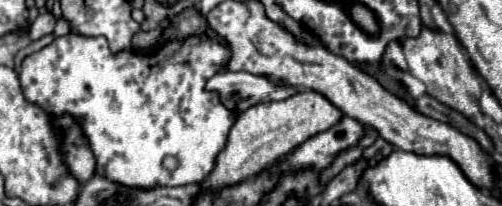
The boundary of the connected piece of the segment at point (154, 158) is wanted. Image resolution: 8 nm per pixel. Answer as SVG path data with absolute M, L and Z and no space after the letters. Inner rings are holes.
M70 33L24 59L22 91L28 101L40 105L50 115L70 113L80 117L84 133L88 133L88 141L96 153L96 173L102 171L106 177L112 177L112 181L140 185L144 189L152 185L190 185L202 181L212 171L216 153L224 149L228 129L236 119L216 101L216 93L204 91L204 81L208 81L212 73L224 71L226 61L228 49L218 41L202 37L170 41L156 55L144 57L132 51L116 55L110 51L104 37L80 37ZM166 159L174 159L174 165L164 165Z

